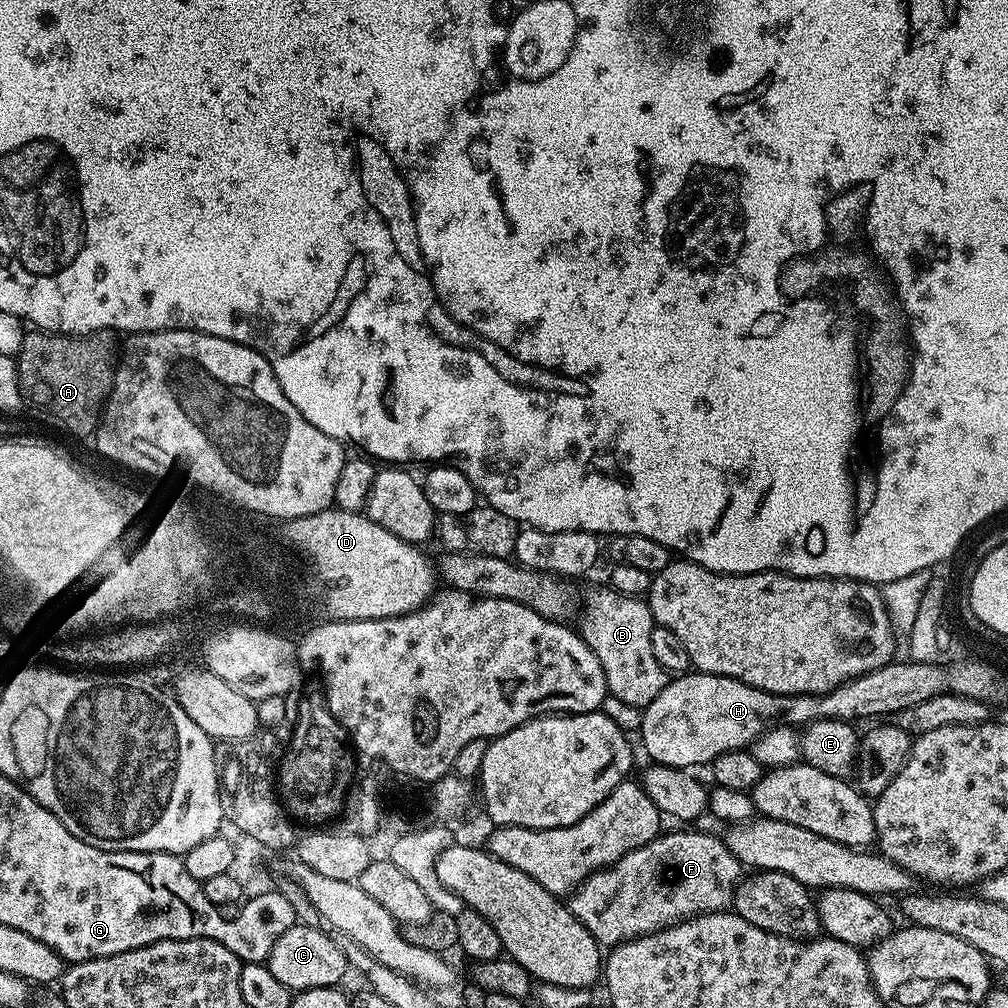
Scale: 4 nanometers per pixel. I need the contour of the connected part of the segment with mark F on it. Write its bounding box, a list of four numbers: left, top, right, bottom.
[571,832,742,946]

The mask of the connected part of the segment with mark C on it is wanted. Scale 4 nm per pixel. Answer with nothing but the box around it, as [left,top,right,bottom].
[267,923,350,993]

